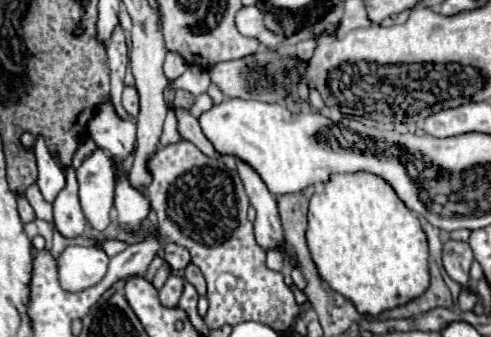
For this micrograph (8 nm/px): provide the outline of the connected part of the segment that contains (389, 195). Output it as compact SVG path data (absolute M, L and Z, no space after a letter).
M372 173L334 175L318 193L312 195L306 241L320 279L328 283L332 291L348 299L362 315L378 315L382 311L402 307L428 289L428 241L420 221L398 199L390 185Z

